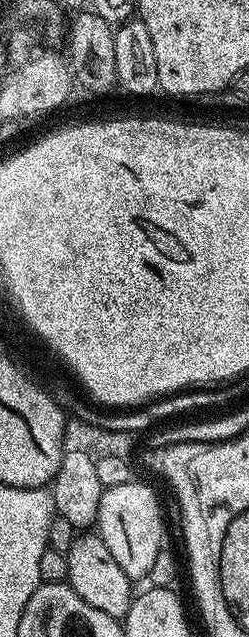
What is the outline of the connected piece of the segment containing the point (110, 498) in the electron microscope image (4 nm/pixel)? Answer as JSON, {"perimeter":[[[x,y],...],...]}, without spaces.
{"perimeter":[[[130,482],[106,488],[99,502],[99,514],[95,525],[96,535],[101,537],[107,550],[111,550],[115,562],[123,566],[123,574],[127,574],[134,582],[144,581],[148,577],[155,557],[166,543],[161,504],[147,485],[137,483]]]}

